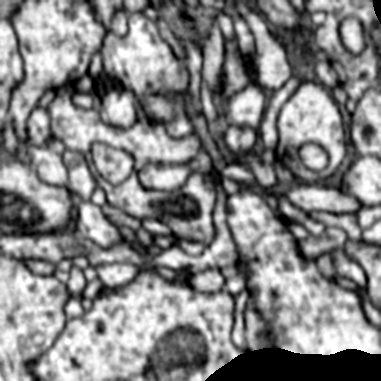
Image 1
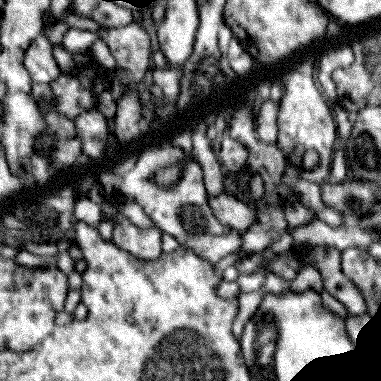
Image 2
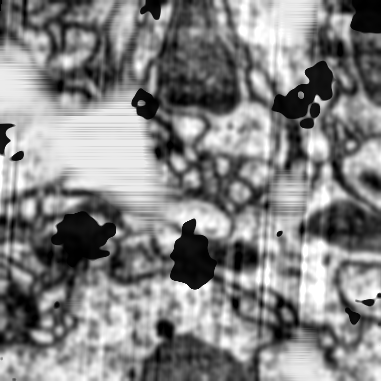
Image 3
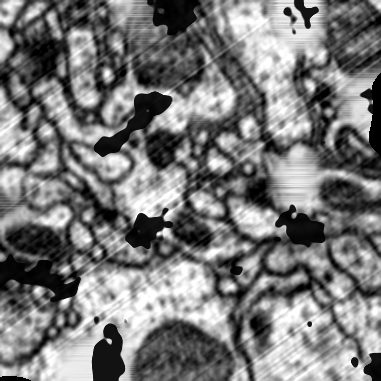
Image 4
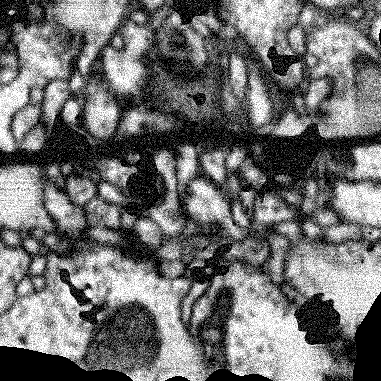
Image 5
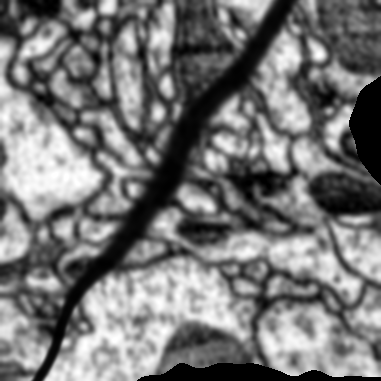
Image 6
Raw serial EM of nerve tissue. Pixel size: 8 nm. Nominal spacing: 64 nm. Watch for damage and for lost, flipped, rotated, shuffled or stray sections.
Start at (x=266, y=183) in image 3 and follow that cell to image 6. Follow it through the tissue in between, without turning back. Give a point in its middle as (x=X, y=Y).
(x=235, y=147)

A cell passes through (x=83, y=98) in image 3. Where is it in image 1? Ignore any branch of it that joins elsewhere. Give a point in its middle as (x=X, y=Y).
(x=39, y=125)

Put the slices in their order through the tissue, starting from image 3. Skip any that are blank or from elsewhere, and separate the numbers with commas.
3, 6, 4, 2, 5, 1

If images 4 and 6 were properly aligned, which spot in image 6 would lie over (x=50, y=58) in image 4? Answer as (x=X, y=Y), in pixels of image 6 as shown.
(x=93, y=86)

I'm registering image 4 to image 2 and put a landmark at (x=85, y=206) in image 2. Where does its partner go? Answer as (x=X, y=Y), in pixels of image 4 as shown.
(x=75, y=225)

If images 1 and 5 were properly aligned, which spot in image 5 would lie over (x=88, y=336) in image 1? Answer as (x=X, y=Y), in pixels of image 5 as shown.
(x=35, y=316)

